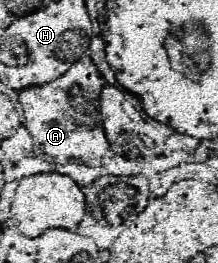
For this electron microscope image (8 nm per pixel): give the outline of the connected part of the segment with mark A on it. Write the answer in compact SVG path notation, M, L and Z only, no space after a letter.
M88 58L76 60L66 74L50 84L28 86L18 92L24 126L34 138L34 156L52 166L66 166L70 162L80 166L102 166L112 158L110 144L100 124L100 74Z

